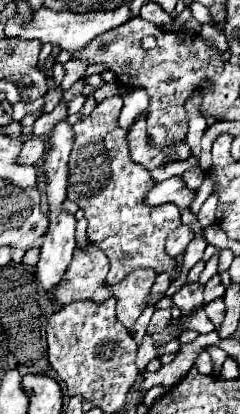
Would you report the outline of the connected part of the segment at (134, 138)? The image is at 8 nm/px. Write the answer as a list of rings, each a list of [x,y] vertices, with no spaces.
[[[144,114],[138,116],[134,126],[130,128],[128,146],[130,146],[132,160],[146,166],[148,170],[160,166],[166,158],[176,158],[178,156],[180,160],[188,160],[192,156],[190,146],[184,140],[178,140],[178,144],[170,144],[170,148],[154,148],[154,144],[150,144],[148,132],[146,132]]]

